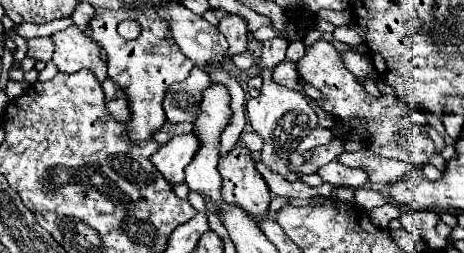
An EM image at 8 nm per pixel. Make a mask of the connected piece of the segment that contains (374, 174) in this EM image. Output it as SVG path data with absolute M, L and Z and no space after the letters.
M362 149L362 151L356 151L356 153L344 151L340 155L340 163L346 165L346 167L364 169L372 183L388 183L388 185L406 177L406 173L410 169L408 163L398 161L398 159L380 157L378 153L372 153L370 149Z

